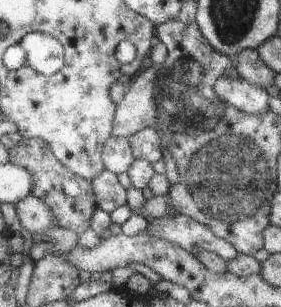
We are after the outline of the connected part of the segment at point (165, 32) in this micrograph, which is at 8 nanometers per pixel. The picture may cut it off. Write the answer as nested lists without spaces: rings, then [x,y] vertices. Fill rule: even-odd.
[[[174,19],[155,25],[153,33],[167,49],[167,56],[158,67],[161,76],[153,93],[155,104],[158,105],[159,122],[169,129],[169,133],[190,133],[194,127],[210,129],[221,118],[226,104],[216,97],[213,85],[217,77],[225,75],[226,68],[232,63],[230,58],[214,51],[195,23],[186,25]]]

